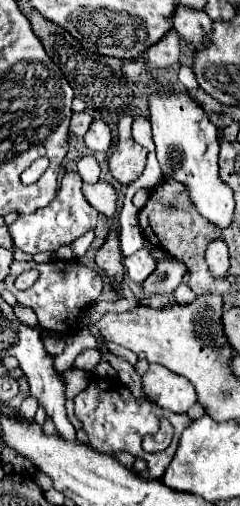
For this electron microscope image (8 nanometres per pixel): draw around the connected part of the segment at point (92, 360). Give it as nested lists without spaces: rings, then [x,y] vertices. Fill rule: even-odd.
[[[86,349],[86,351],[82,351],[82,353],[76,357],[74,367],[84,369],[86,373],[92,373],[98,363],[100,363],[100,353],[98,353],[96,349]]]

